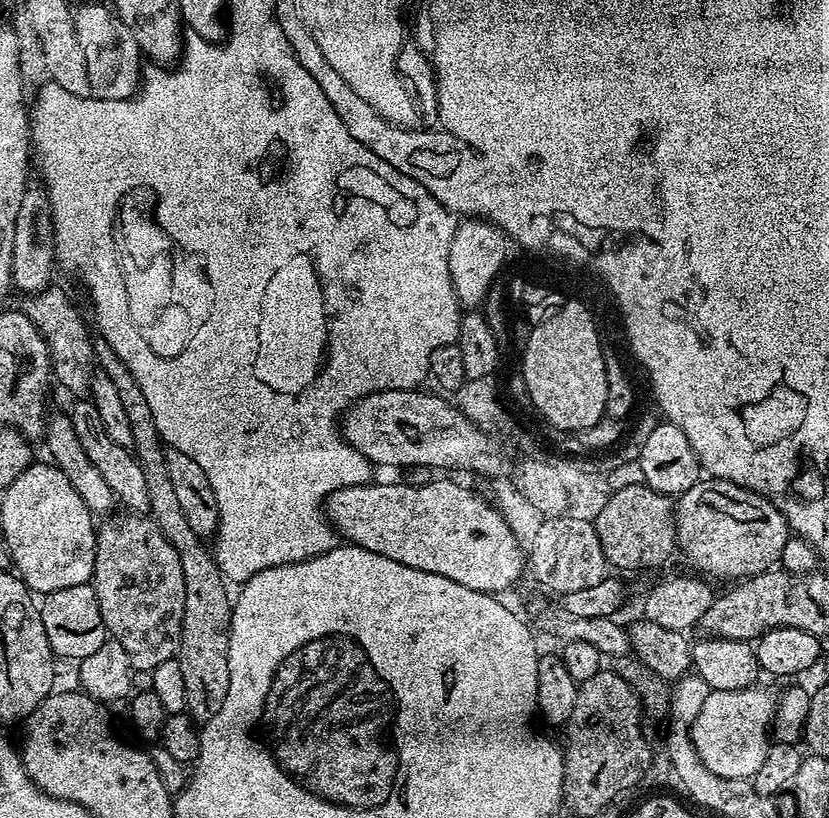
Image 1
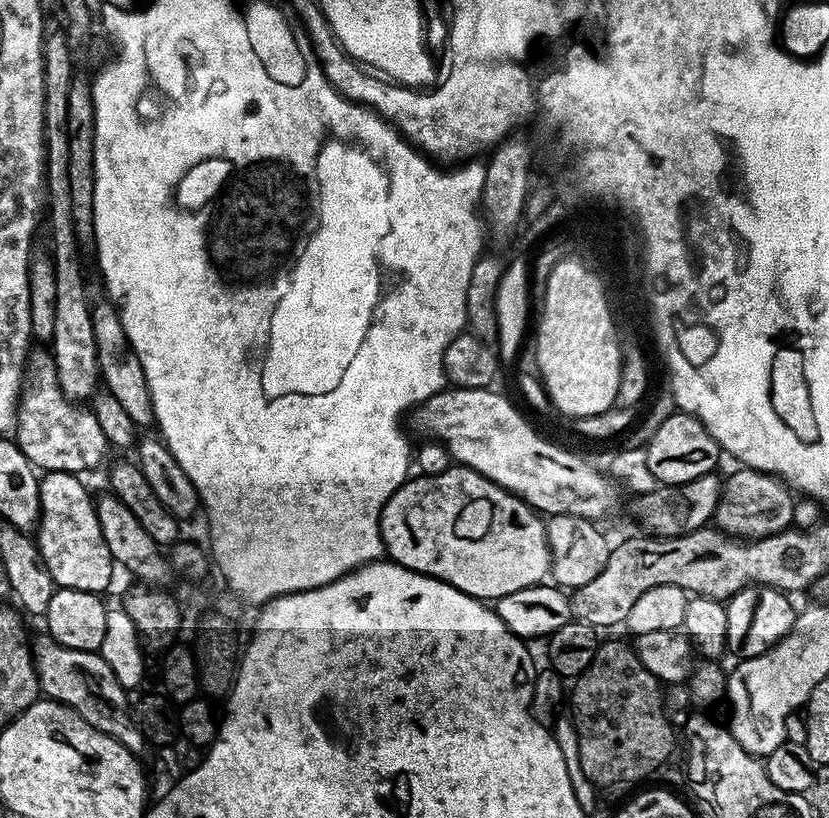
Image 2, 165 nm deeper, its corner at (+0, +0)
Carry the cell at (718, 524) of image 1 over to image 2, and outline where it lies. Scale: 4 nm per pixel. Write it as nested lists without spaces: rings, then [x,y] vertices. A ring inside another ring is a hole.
[[[743,466],[737,469],[729,480],[723,481],[714,517],[715,527],[729,536],[745,540],[756,540],[759,536],[783,532],[792,524],[793,489],[779,476],[772,476],[768,472],[759,472]]]

